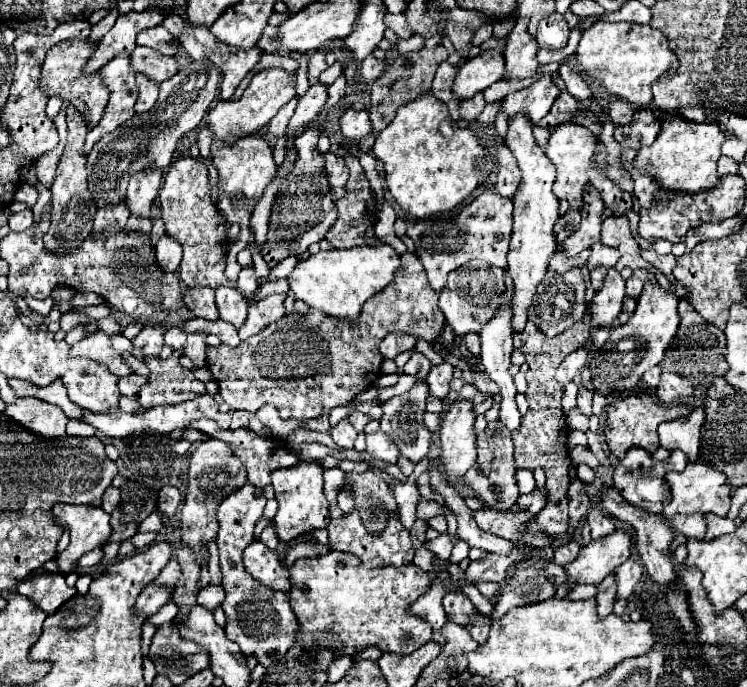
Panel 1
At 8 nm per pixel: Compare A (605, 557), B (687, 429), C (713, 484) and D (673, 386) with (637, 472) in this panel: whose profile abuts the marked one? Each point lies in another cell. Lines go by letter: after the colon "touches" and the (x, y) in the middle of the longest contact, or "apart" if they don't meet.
A: apart
B: touches (683, 453)
C: touches (668, 485)
D: apart

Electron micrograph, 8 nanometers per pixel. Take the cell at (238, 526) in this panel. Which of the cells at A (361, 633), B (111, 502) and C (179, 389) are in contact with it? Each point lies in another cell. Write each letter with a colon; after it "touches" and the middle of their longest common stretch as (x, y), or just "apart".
A: touches (294, 614)
B: apart
C: apart

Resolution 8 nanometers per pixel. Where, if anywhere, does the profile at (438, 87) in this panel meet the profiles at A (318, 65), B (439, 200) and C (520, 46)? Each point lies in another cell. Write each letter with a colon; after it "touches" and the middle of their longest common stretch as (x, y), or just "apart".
A: apart
B: touches (445, 105)
C: apart

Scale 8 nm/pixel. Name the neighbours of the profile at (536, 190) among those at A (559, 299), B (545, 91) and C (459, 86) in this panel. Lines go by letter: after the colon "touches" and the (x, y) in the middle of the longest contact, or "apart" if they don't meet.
A: touches (535, 294)
B: touches (526, 114)
C: apart

